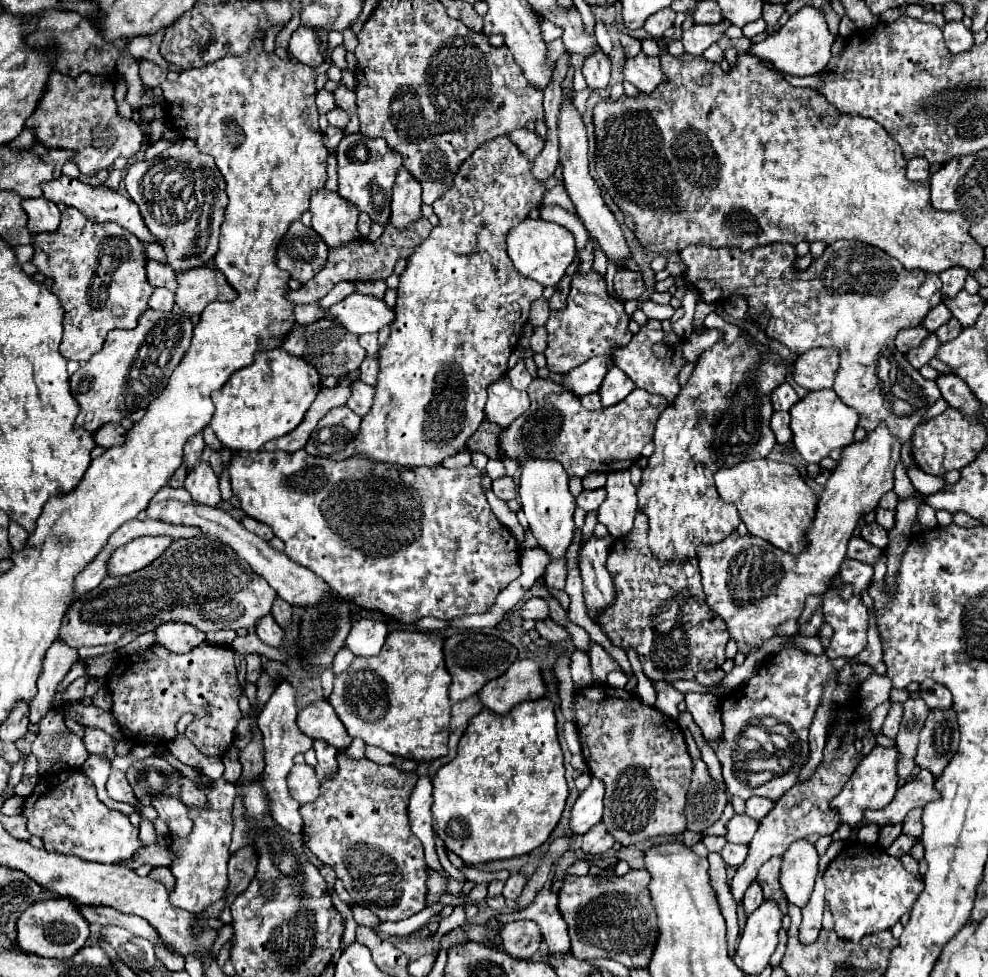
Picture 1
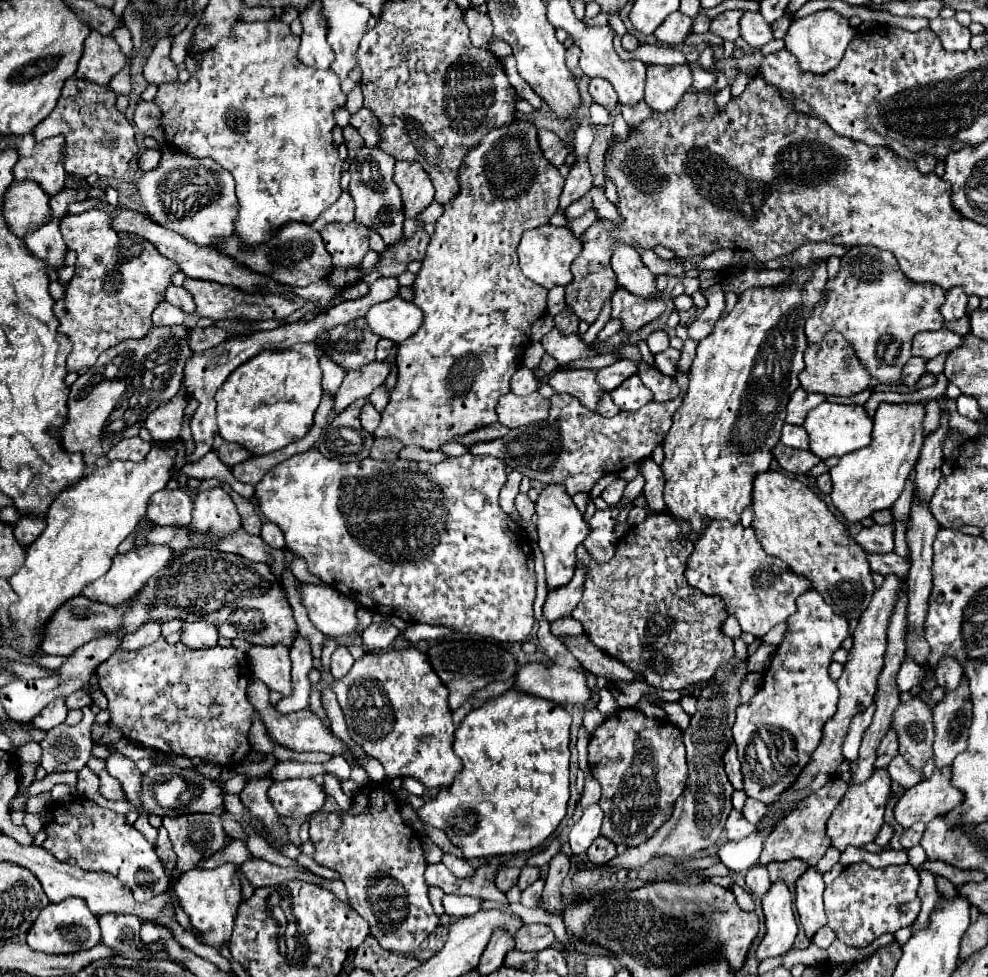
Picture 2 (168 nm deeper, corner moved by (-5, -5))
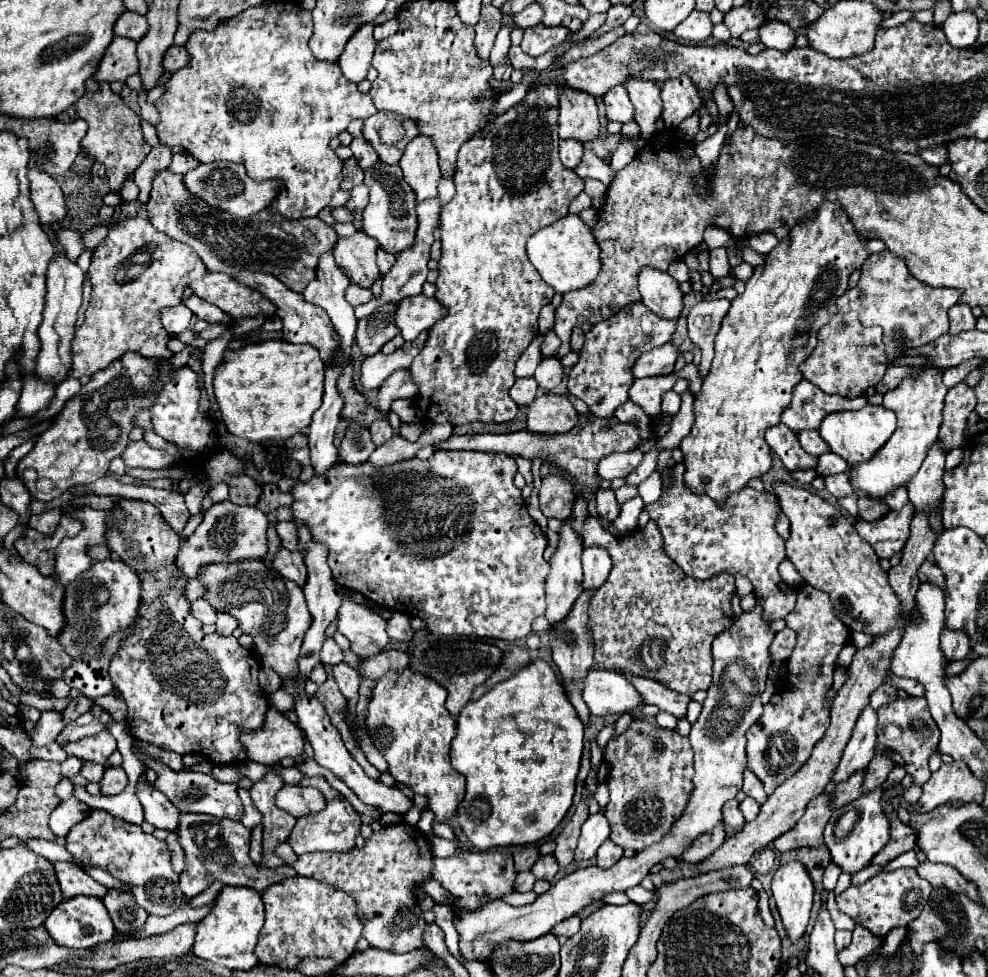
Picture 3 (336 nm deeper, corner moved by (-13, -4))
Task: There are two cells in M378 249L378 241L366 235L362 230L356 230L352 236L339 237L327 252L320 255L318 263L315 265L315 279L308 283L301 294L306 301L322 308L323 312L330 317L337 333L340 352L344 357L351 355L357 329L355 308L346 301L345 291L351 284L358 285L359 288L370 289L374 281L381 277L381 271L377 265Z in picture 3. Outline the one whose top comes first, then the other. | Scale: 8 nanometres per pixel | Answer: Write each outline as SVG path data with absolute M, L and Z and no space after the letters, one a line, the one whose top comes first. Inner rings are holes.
M356 230L352 236L339 237L332 243L331 249L335 263L351 284L370 289L374 281L381 277L377 265L378 241L362 230Z
M328 248L327 252L320 255L318 263L315 265L315 279L310 281L302 292L304 299L311 304L318 306L330 317L331 323L337 333L337 341L340 344L340 352L344 357L351 355L352 344L355 339L357 329L357 317L355 308L346 301L345 291L351 285L350 279L344 275L338 264L335 263L333 250Z

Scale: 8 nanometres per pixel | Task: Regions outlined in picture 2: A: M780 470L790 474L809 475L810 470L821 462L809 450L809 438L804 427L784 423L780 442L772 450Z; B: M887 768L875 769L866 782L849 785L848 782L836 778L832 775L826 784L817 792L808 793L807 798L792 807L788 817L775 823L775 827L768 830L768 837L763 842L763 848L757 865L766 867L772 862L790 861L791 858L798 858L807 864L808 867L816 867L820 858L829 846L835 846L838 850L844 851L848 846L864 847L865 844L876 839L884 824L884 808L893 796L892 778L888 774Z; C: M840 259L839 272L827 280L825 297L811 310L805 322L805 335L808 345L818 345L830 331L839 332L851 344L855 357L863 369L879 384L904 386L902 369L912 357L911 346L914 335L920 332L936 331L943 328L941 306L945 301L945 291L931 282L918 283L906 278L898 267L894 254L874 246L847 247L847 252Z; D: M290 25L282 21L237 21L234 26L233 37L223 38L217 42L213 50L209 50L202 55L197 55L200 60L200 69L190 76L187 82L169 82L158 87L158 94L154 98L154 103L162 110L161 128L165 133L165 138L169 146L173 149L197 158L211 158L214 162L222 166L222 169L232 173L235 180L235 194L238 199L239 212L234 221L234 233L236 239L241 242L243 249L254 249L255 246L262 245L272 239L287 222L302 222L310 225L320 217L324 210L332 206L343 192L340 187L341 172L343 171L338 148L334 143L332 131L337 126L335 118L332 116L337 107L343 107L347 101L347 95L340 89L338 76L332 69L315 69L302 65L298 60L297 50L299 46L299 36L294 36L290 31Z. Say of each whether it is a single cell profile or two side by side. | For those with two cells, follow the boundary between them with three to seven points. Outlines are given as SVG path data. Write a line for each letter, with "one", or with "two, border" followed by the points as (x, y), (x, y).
A: two, border (780, 442), (790, 447), (808, 449)
B: two, border (849, 785), (827, 819), (825, 831), (831, 844)
C: one
D: one

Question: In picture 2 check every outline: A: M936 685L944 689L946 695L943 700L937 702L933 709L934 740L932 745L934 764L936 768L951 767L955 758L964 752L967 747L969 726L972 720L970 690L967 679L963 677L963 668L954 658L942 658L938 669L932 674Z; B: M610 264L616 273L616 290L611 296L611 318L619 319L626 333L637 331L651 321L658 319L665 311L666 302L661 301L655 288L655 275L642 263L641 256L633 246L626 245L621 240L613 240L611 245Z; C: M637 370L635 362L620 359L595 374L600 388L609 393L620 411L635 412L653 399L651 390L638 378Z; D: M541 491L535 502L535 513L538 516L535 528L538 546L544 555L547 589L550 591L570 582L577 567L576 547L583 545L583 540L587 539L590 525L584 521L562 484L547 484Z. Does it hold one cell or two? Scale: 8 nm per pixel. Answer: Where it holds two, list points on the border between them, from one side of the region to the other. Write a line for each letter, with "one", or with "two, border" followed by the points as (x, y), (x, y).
A: two, border (963, 677), (955, 689), (946, 693)
B: two, border (618, 285), (625, 287), (631, 293), (644, 297), (650, 294), (658, 295)
C: two, border (636, 375), (630, 375), (608, 392)
D: one

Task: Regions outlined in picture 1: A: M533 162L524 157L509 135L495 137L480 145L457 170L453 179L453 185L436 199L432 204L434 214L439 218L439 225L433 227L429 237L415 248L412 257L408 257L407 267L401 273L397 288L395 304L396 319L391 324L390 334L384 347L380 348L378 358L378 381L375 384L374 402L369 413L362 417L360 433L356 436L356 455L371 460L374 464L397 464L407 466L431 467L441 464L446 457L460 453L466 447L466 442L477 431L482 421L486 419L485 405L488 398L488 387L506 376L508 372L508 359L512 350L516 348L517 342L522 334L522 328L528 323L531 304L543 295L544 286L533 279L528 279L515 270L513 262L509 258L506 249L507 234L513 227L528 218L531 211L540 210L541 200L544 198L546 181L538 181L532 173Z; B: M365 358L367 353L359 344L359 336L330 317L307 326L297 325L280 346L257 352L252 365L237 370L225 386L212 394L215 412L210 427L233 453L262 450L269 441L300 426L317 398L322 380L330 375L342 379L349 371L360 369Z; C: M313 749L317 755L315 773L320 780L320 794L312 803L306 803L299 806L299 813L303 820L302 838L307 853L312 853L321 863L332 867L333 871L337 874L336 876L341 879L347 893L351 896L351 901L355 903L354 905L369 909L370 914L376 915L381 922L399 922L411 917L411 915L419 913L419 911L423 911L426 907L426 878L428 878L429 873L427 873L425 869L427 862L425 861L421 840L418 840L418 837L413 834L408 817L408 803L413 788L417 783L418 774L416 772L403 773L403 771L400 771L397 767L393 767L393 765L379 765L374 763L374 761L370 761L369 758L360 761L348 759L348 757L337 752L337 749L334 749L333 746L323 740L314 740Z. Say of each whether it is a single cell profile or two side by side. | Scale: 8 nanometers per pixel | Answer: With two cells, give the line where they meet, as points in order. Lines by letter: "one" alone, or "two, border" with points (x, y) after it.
A: one
B: two, border (281, 345), (286, 351), (311, 363), (322, 379)
C: two, border (339, 753), (336, 756), (337, 772), (320, 782)

